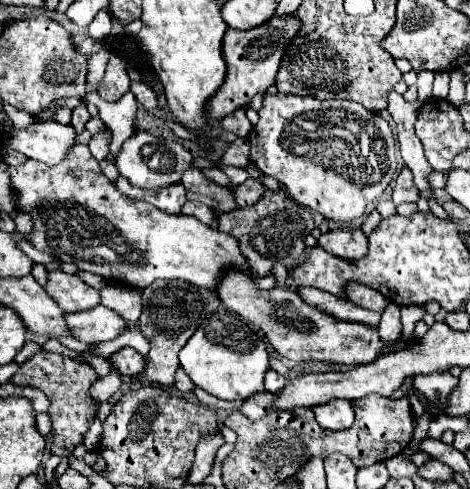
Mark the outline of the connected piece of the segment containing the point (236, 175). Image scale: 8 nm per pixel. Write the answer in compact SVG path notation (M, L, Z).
M227 166L227 168L225 168L225 174L229 176L229 180L231 180L233 184L241 184L243 180L249 178L249 174L247 174L245 168L235 168L235 166Z

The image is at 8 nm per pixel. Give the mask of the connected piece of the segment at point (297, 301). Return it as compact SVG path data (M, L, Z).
M227 276L219 290L223 306L249 322L257 324L273 344L273 348L293 362L325 362L339 366L373 364L379 356L387 354L393 342L383 342L379 328L337 320L331 314L307 304L295 290L273 288L271 292L259 292L247 276Z

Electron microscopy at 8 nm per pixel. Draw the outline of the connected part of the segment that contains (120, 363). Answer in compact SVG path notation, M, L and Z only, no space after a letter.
M135 348L117 350L115 354L111 354L109 362L111 362L111 366L115 370L119 370L121 374L127 374L127 376L139 374L143 370L143 366L145 366L145 358Z

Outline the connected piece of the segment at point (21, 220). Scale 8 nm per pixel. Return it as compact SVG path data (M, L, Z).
M17 212L13 220L15 220L15 226L19 232L23 232L23 234L33 232L33 216L29 216L27 212Z

